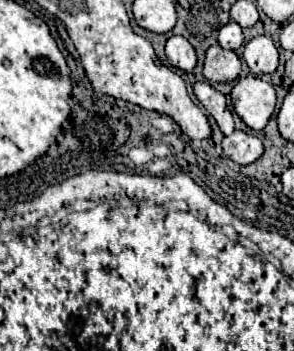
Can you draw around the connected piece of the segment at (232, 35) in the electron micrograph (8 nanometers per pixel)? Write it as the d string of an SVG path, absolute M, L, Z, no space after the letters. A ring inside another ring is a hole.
M227 22L225 26L219 28L219 36L217 42L221 48L227 50L237 50L243 44L243 30L237 22Z

